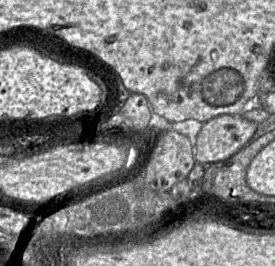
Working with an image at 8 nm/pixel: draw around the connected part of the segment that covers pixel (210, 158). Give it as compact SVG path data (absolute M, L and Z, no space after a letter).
M219 115L206 123L196 137L194 158L201 165L226 160L253 138L258 123L241 115Z

